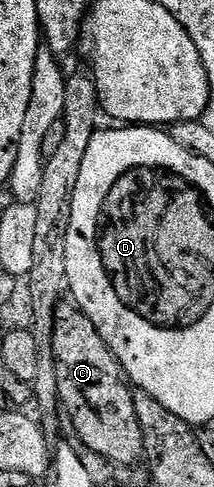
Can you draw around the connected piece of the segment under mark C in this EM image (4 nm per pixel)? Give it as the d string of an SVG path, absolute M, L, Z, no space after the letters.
M62 300L57 305L57 311L53 317L53 355L55 356L55 364L57 365L57 379L59 380L59 388L57 389L57 397L60 405L69 413L69 422L73 425L73 434L79 440L83 440L83 444L87 450L97 452L99 456L103 456L108 462L114 462L116 466L132 467L133 462L142 461L145 453L145 441L143 440L143 432L139 428L139 416L135 416L135 404L133 403L134 391L131 389L130 383L127 381L122 368L117 363L117 357L111 352L111 348L107 348L107 344L103 340L103 336L99 336L99 332L95 328L95 324L91 324L91 320L82 312L77 303L72 300Z

